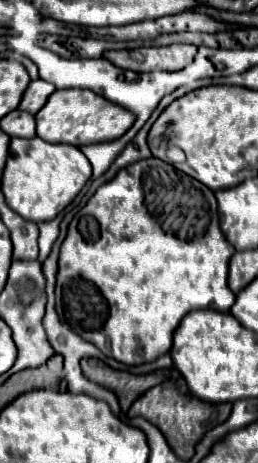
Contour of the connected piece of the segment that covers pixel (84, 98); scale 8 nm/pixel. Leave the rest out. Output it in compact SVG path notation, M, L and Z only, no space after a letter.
M62 89L54 91L42 111L36 113L36 135L48 143L68 143L82 147L118 139L132 127L132 123L134 115L130 111L88 89Z

